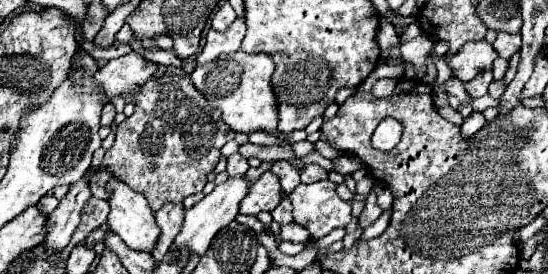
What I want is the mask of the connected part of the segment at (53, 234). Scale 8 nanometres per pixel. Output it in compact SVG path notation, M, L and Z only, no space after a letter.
M84 179L70 185L68 195L60 201L58 209L50 215L50 221L48 221L46 237L42 241L44 249L48 249L48 253L60 253L70 243L72 233L76 231L76 227L80 223L80 211L84 207L84 203L90 199L90 195L92 193Z

